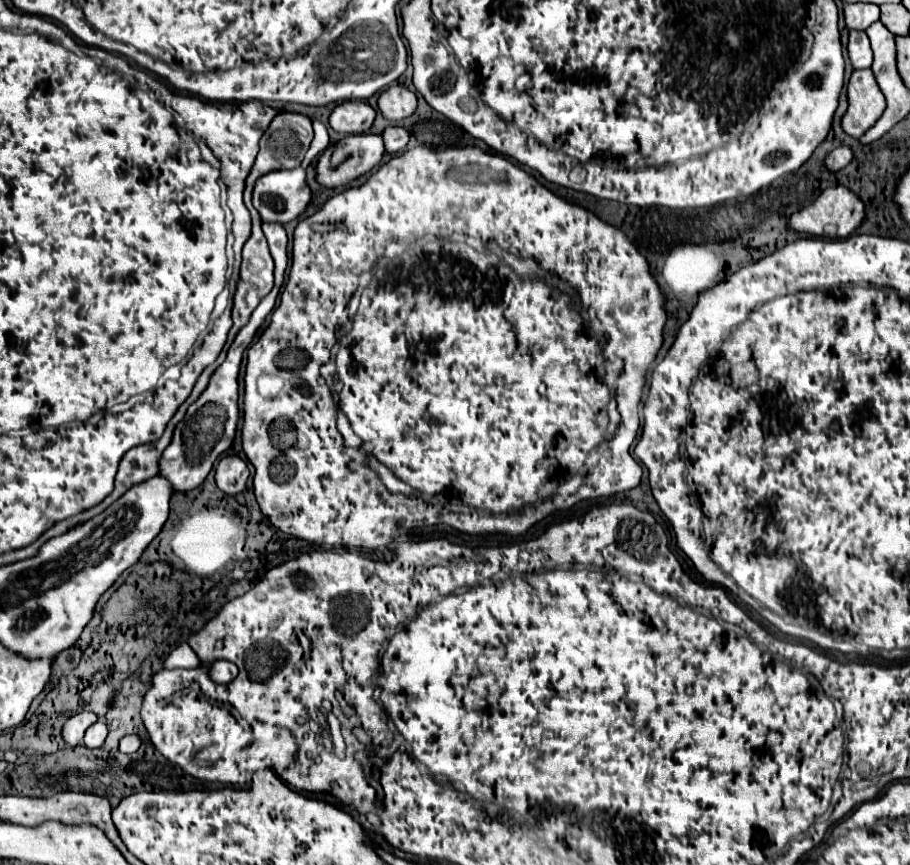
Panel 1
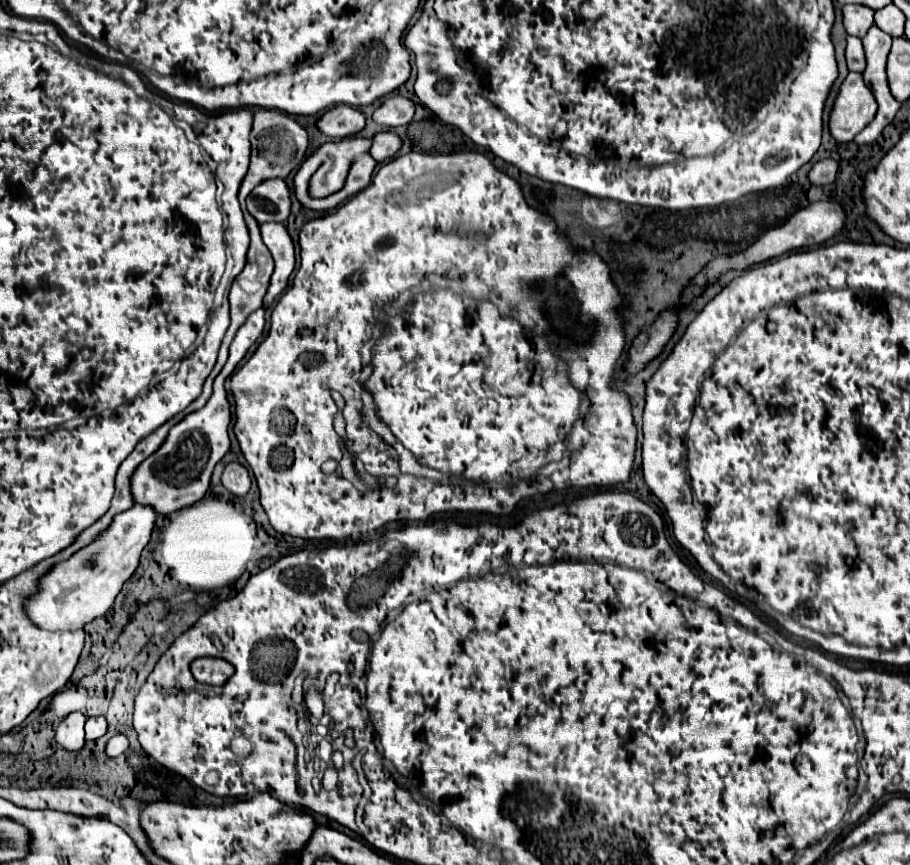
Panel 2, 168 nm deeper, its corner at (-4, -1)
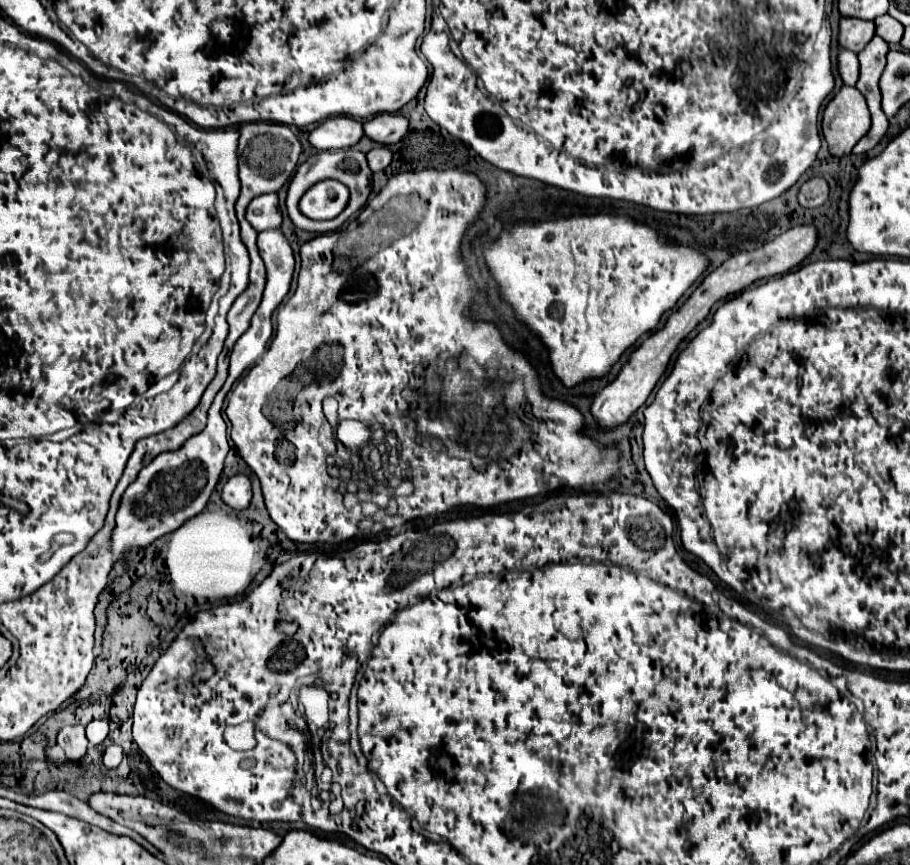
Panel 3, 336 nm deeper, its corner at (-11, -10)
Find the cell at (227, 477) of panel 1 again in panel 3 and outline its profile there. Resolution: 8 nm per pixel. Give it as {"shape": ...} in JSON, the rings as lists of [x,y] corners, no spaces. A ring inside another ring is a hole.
{"shape":[[[233,475],[223,491],[221,491],[221,501],[229,505],[231,509],[247,509],[251,503],[251,481],[247,475]]]}

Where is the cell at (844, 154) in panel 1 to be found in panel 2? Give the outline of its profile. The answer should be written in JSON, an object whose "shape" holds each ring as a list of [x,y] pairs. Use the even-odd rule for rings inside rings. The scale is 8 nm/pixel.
{"shape":[[[826,158],[826,160],[816,162],[808,176],[814,184],[826,186],[826,184],[832,184],[836,180],[836,174],[838,174],[838,162],[832,158]]]}

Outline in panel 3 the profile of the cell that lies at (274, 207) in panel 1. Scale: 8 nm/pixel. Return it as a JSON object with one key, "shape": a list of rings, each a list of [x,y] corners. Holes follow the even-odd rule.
{"shape":[[[275,193],[259,195],[255,197],[247,211],[245,211],[247,221],[255,231],[267,231],[267,229],[279,229],[281,227],[281,211],[279,211],[279,201]]]}

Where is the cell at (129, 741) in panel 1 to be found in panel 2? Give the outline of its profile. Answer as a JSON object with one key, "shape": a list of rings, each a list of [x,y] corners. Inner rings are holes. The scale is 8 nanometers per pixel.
{"shape":[[[118,734],[118,736],[114,736],[114,738],[110,738],[110,742],[108,742],[108,746],[106,746],[106,754],[108,756],[120,756],[120,754],[124,754],[126,750],[128,750],[128,746],[130,746],[130,742],[128,742],[128,738],[124,736],[124,734]]]}

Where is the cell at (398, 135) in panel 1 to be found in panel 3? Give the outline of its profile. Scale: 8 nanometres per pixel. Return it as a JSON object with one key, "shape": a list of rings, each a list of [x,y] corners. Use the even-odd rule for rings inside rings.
{"shape":[[[385,147],[371,149],[371,151],[367,153],[367,163],[369,163],[371,171],[383,171],[383,169],[391,163],[391,151],[385,149]]]}

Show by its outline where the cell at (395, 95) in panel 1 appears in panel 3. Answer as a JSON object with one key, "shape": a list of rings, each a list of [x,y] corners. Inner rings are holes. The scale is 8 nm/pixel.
{"shape":[[[385,113],[385,115],[375,115],[373,119],[365,121],[363,131],[365,131],[365,137],[369,137],[371,141],[379,145],[395,145],[407,135],[409,123],[401,115]]]}

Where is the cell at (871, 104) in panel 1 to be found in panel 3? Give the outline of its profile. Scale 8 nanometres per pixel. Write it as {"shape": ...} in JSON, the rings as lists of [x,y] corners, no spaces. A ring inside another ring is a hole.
{"shape":[[[841,87],[827,103],[821,127],[829,153],[835,157],[849,155],[855,143],[871,127],[871,115],[861,93],[855,87]]]}

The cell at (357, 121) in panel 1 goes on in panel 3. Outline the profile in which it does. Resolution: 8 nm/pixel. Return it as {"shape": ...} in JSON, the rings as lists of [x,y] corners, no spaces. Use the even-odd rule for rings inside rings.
{"shape":[[[333,117],[309,133],[309,143],[319,151],[349,149],[363,137],[359,121],[349,117]]]}

